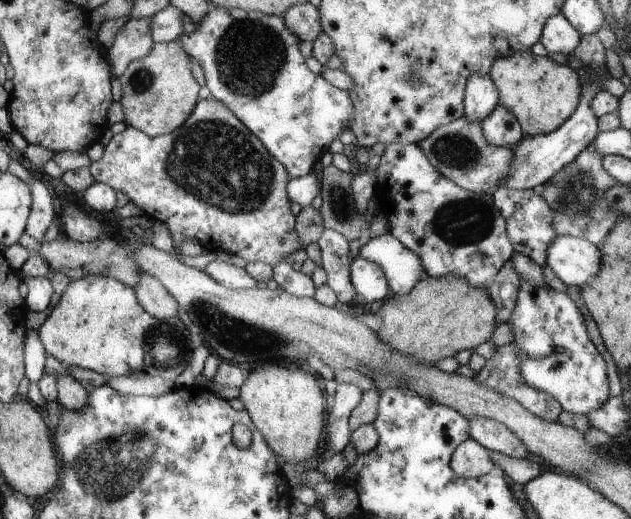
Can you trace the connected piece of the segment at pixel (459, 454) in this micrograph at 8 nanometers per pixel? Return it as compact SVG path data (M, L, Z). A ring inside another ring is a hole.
M469 438L453 452L452 467L458 476L473 479L489 474L496 464L492 462L490 449Z

